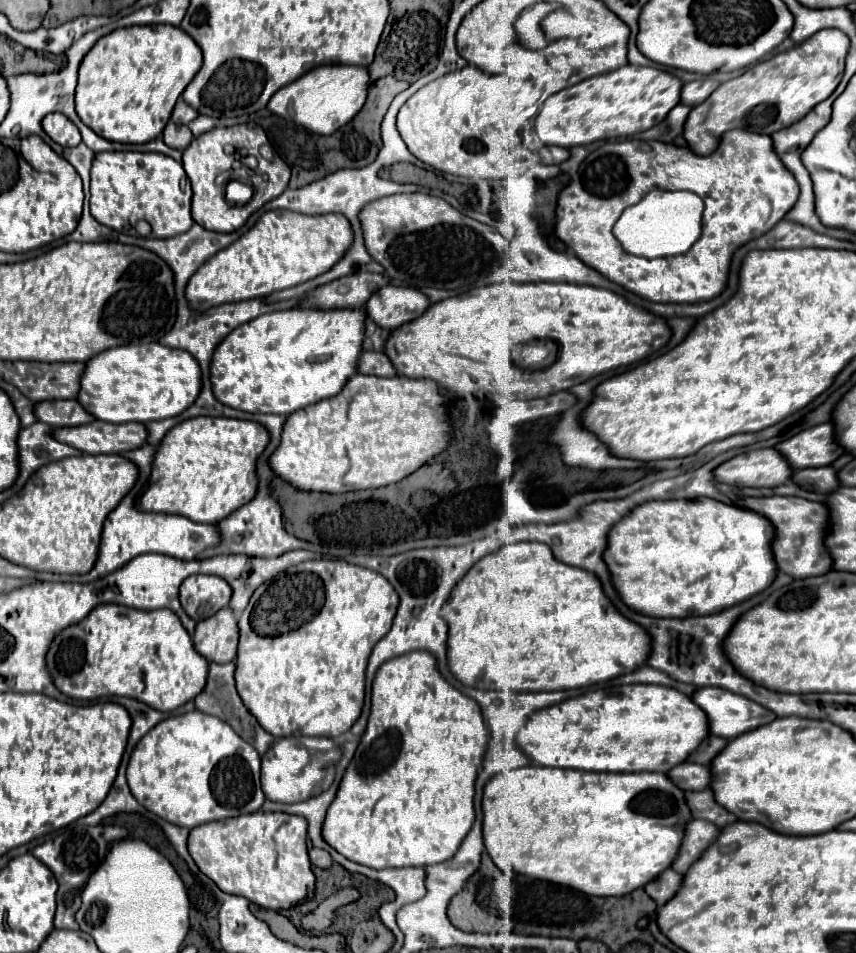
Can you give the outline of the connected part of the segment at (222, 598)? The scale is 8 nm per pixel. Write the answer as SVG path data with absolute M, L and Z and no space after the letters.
M190 576L180 586L180 602L192 620L206 620L220 608L228 606L232 588L226 580L216 576Z

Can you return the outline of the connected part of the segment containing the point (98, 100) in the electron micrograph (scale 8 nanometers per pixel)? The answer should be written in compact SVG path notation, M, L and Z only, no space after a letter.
M130 26L114 30L90 48L88 56L80 62L78 86L75 89L75 110L80 120L106 140L142 144L160 136L170 112L202 66L202 50L178 26Z

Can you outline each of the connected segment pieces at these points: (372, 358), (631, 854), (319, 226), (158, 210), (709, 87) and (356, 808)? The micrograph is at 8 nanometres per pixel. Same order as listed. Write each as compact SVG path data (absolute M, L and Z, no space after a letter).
M362 352L358 360L360 374L374 374L374 376L396 376L392 362L386 358L384 352Z
M524 766L524 768L516 768L516 770L508 770L502 774L496 774L494 778L488 780L488 784L484 786L484 796L482 796L482 838L484 838L484 846L488 856L494 856L494 852L490 852L490 836L506 838L510 842L510 862L514 872L518 874L526 874L538 880L546 880L546 882L556 882L562 886L570 886L576 888L584 894L592 894L592 896L624 896L636 888L642 888L644 884L648 884L650 880L654 880L662 870L670 868L672 860L678 854L682 836L684 836L684 826L692 820L690 812L688 812L688 804L684 800L684 792L674 786L666 774L656 774L656 772L634 772L634 774L614 774L614 773L632 773L632 772L582 772L582 770L558 770L558 768L544 768L544 766Z
M270 210L260 216L260 220L242 234L236 242L232 242L228 248L214 254L210 260L206 260L196 274L186 284L186 300L192 310L204 312L212 306L220 306L226 302L242 302L250 298L264 298L272 294L274 290L284 290L290 286L296 286L300 282L306 282L326 270L330 270L340 256L348 250L348 244L352 244L352 230L348 220L340 214L324 214L324 216L304 216L294 214L290 210Z
M98 152L92 166L90 212L118 232L136 236L136 222L148 220L152 238L172 238L186 232L194 220L190 214L192 188L180 162L158 152Z
M712 78L694 80L694 82L688 82L688 84L682 86L680 100L682 100L682 104L698 106L698 104L702 104L702 102L704 102L716 88L718 88L718 82L712 80Z
M410 652L384 662L372 682L366 730L340 780L336 798L328 806L322 838L344 858L374 870L430 866L450 860L472 828L474 780L486 742L488 728L480 720L480 708L438 674L436 660L428 652Z

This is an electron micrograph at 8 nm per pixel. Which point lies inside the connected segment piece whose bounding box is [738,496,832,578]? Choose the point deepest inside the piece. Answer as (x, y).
(799, 525)

